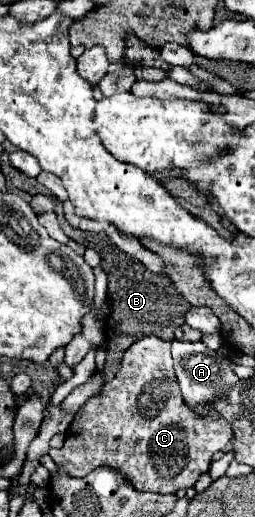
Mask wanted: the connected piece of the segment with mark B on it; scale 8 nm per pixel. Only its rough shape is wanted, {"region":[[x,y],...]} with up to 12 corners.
{"region":[[104,236],[82,244],[108,274],[104,378],[142,336],[172,340],[190,302]]}

